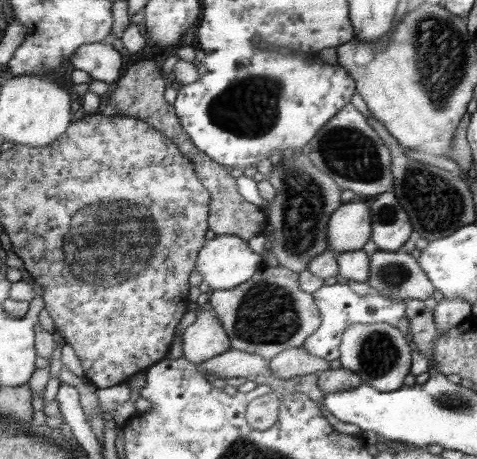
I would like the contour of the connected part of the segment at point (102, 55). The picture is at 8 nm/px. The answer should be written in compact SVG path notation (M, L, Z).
M109 41L96 42L80 47L70 63L75 70L84 71L93 80L101 80L109 85L120 80L124 58Z

